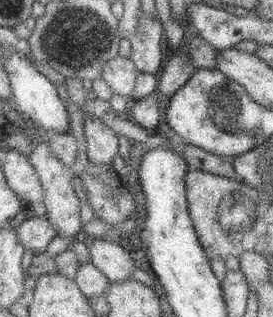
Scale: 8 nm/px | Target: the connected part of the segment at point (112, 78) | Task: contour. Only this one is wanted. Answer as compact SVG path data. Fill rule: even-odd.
M116 56L103 65L101 77L108 82L115 94L126 97L133 102L134 92L137 86L138 71L130 58Z

